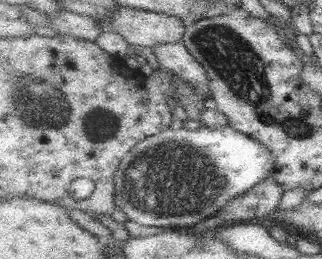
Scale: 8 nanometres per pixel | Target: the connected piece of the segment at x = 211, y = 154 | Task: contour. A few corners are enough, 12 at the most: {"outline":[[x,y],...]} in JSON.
{"outline":[[232,126],[166,129],[115,177],[146,227],[189,231],[272,177]]}

